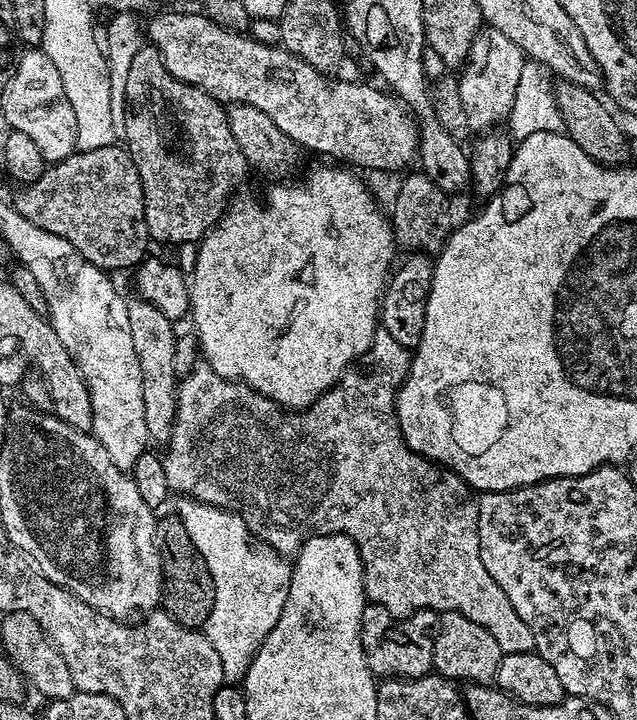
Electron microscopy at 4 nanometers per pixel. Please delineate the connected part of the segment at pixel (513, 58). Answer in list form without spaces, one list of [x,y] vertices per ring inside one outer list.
[[[481,27],[470,46],[468,61],[459,69],[463,109],[473,133],[479,134],[503,125],[514,106],[514,94],[518,91],[518,78],[522,78],[522,66],[526,62],[521,50],[502,30]]]

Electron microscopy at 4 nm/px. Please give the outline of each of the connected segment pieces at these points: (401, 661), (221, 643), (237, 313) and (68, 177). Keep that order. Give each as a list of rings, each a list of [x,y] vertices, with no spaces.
[[[365,603],[362,610],[362,650],[373,676],[395,678],[397,680],[417,680],[433,671],[434,636],[436,634],[437,613],[416,612],[413,616],[395,616],[382,606]]]
[[[184,498],[179,502],[181,504],[180,512],[178,511],[178,519],[186,526],[186,534],[190,534],[190,542],[194,542],[198,554],[204,560],[204,565],[208,567],[208,572],[212,578],[212,587],[215,590],[214,606],[212,607],[212,613],[206,625],[206,635],[218,654],[218,662],[222,664],[222,674],[224,675],[225,681],[229,685],[236,686],[243,681],[246,670],[254,658],[254,654],[260,649],[262,642],[270,634],[270,630],[274,630],[274,626],[286,606],[286,594],[290,590],[290,578],[292,577],[292,564],[285,557],[281,556],[279,552],[274,552],[270,545],[263,544],[261,540],[256,539],[252,531],[242,522],[242,518],[238,518],[233,512],[227,512],[225,508],[215,508],[209,504],[204,504],[201,500],[191,498]]]
[[[344,166],[332,167],[334,168],[316,168],[309,174],[308,177],[305,178],[305,180],[300,180],[297,184],[284,184],[288,182],[273,183],[276,185],[274,185],[268,192],[268,208],[263,208],[258,201],[251,200],[248,196],[242,197],[241,200],[239,200],[239,198],[233,199],[231,203],[229,203],[224,215],[221,216],[220,219],[217,220],[215,226],[206,233],[203,240],[199,241],[198,247],[195,249],[195,251],[197,250],[196,269],[193,270],[192,276],[190,272],[190,321],[192,320],[193,326],[196,327],[196,336],[200,339],[200,348],[204,351],[205,358],[208,359],[205,360],[207,367],[213,368],[214,371],[216,371],[224,380],[235,380],[239,383],[248,385],[253,392],[262,396],[267,396],[273,404],[285,410],[303,410],[308,408],[323,394],[323,392],[328,392],[335,384],[337,384],[340,377],[343,376],[357,360],[359,360],[360,355],[362,355],[372,344],[372,340],[376,337],[376,333],[378,331],[380,301],[384,295],[385,287],[390,279],[390,269],[394,264],[394,259],[392,260],[392,251],[397,251],[398,248],[396,241],[392,238],[392,225],[389,217],[386,215],[385,209],[383,212],[383,210],[376,205],[376,200],[370,193],[368,193],[367,186],[355,176],[357,173]]]
[[[119,143],[102,146],[102,150],[75,151],[64,160],[55,161],[45,167],[43,174],[32,184],[25,184],[14,199],[19,215],[58,238],[70,242],[74,250],[94,265],[103,270],[110,268],[135,269],[146,259],[149,251],[150,237],[146,218],[144,217],[144,191],[142,178],[138,174],[138,166],[134,166],[134,158],[127,147]]]

